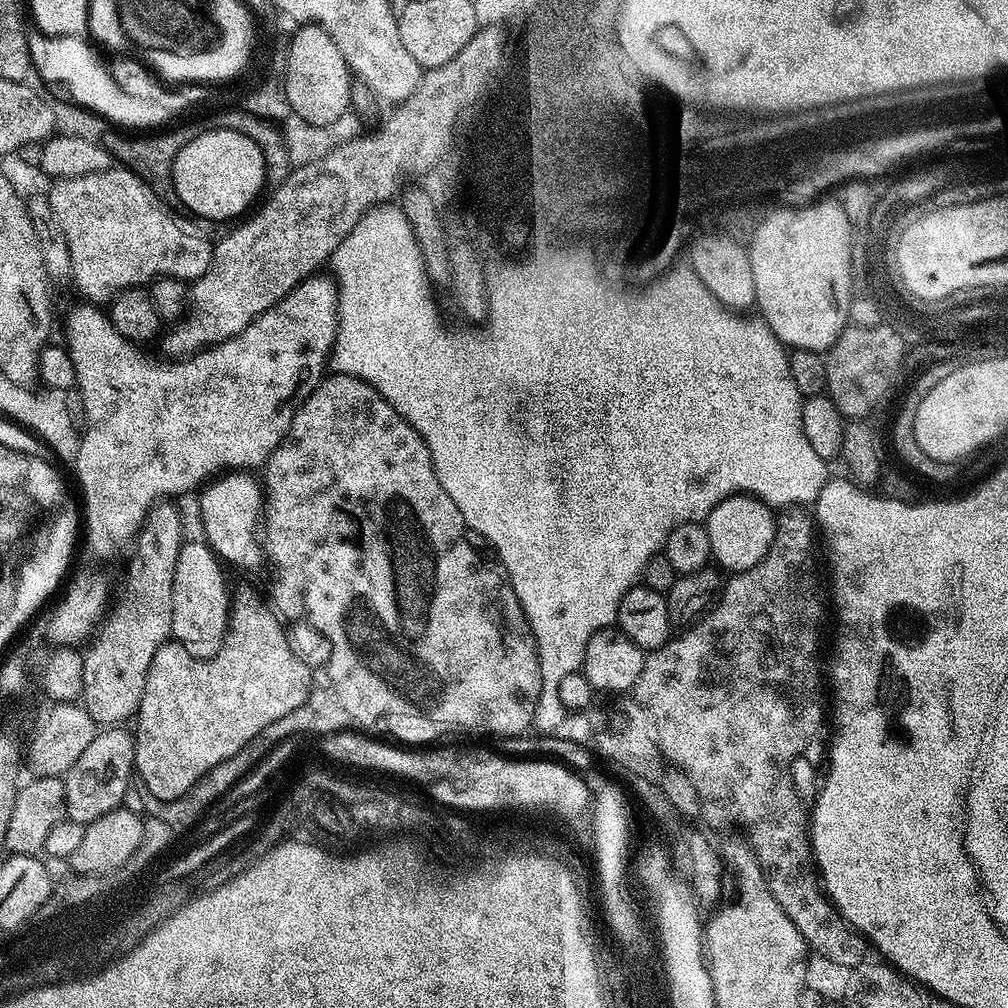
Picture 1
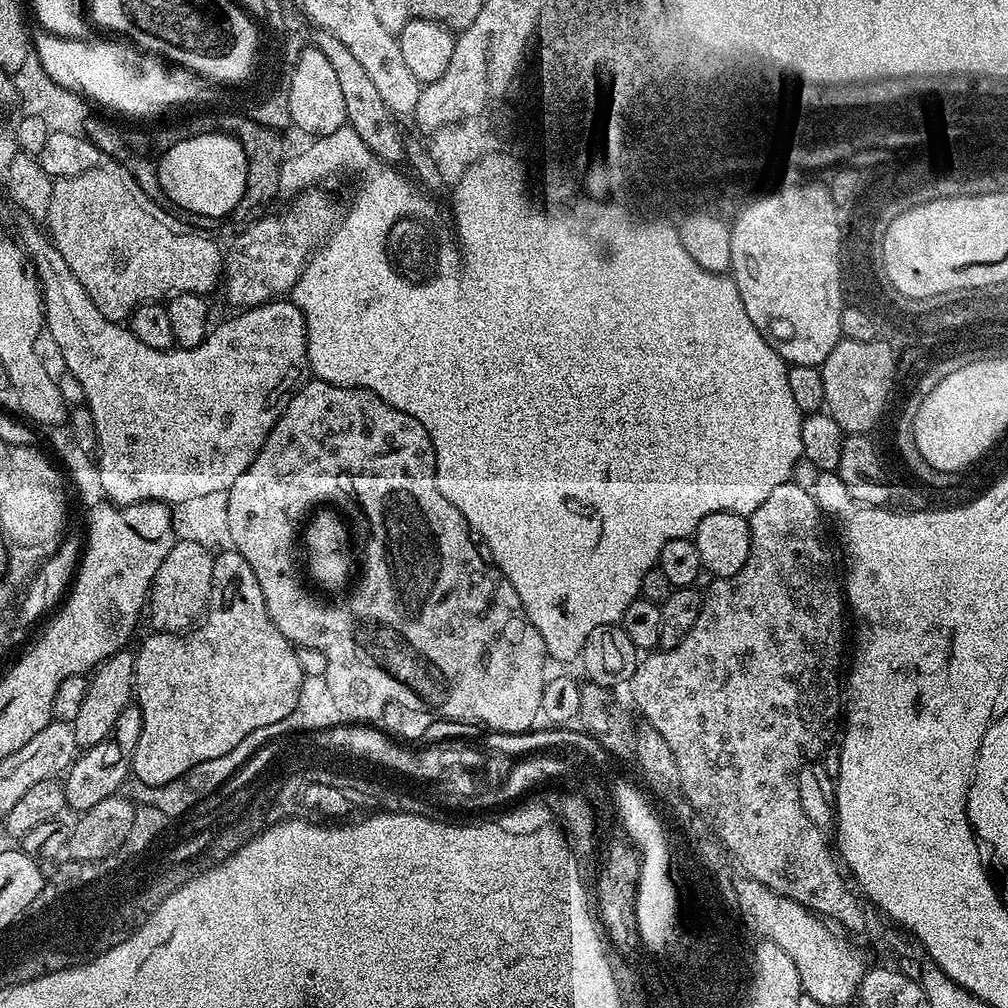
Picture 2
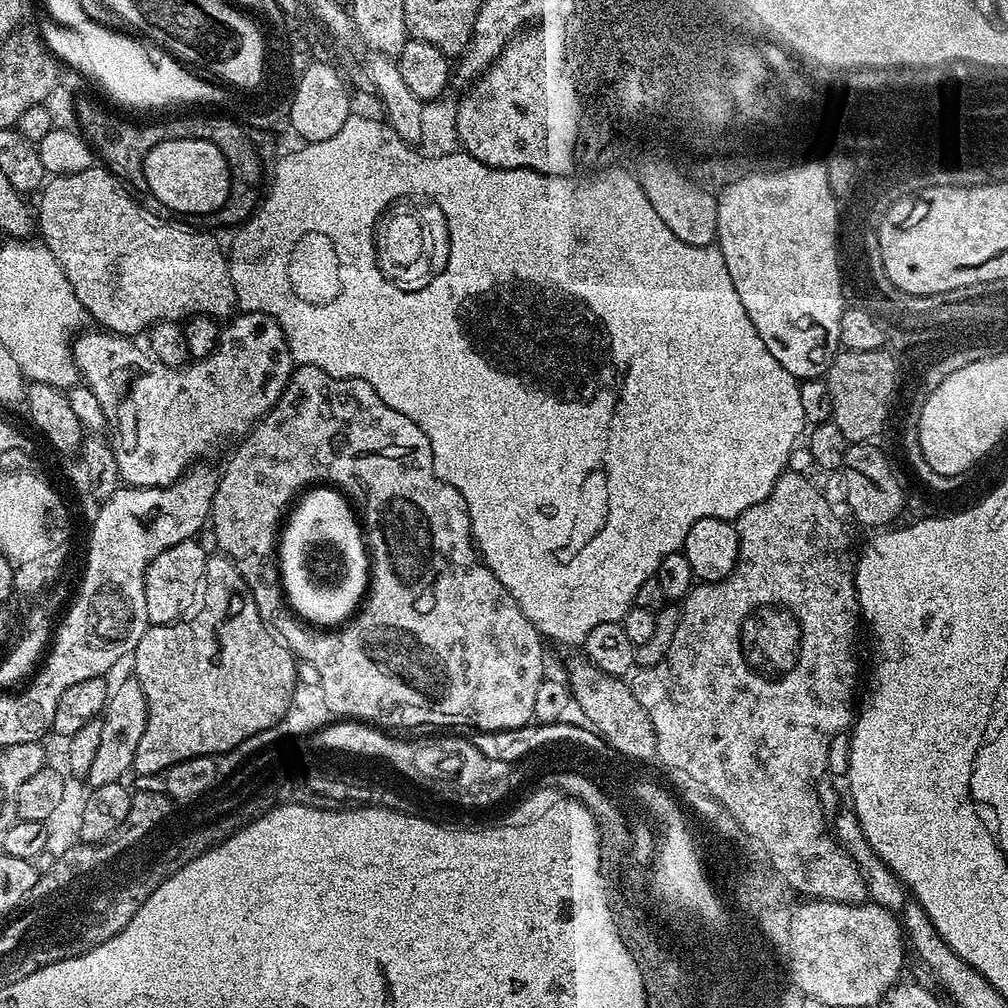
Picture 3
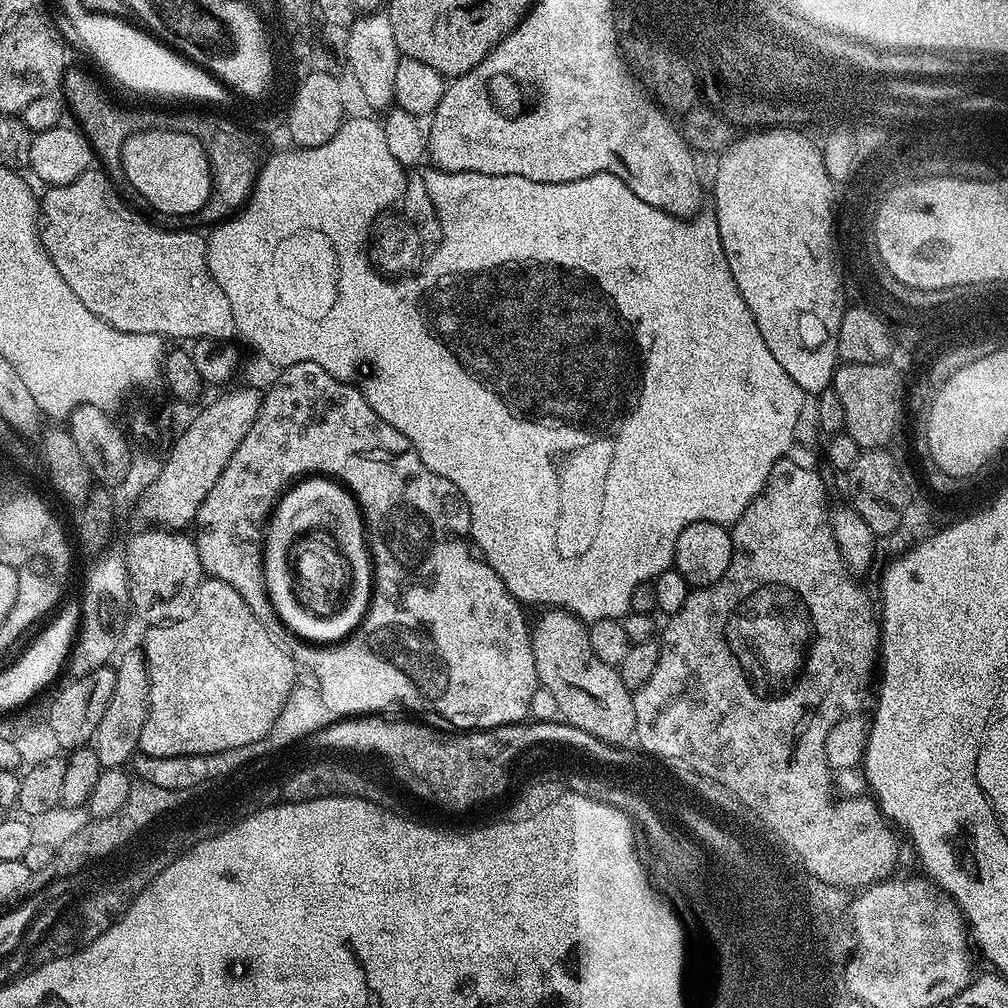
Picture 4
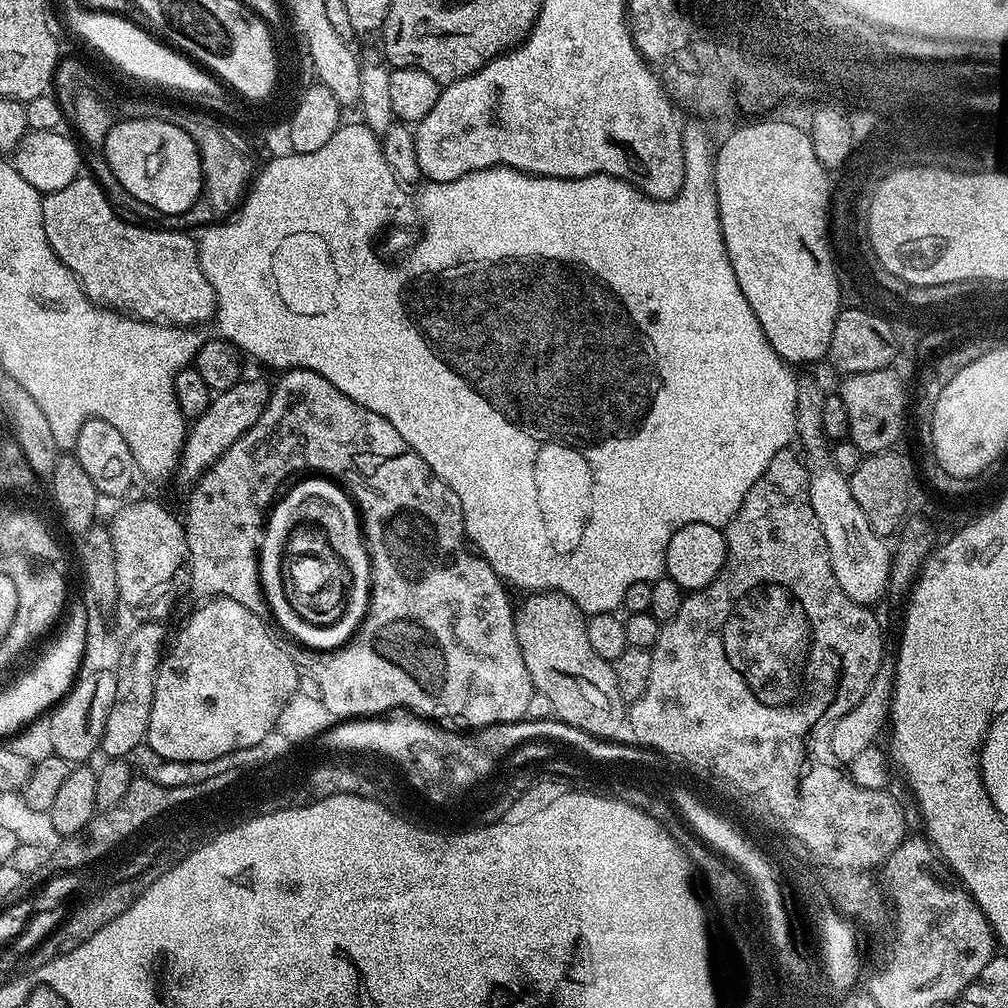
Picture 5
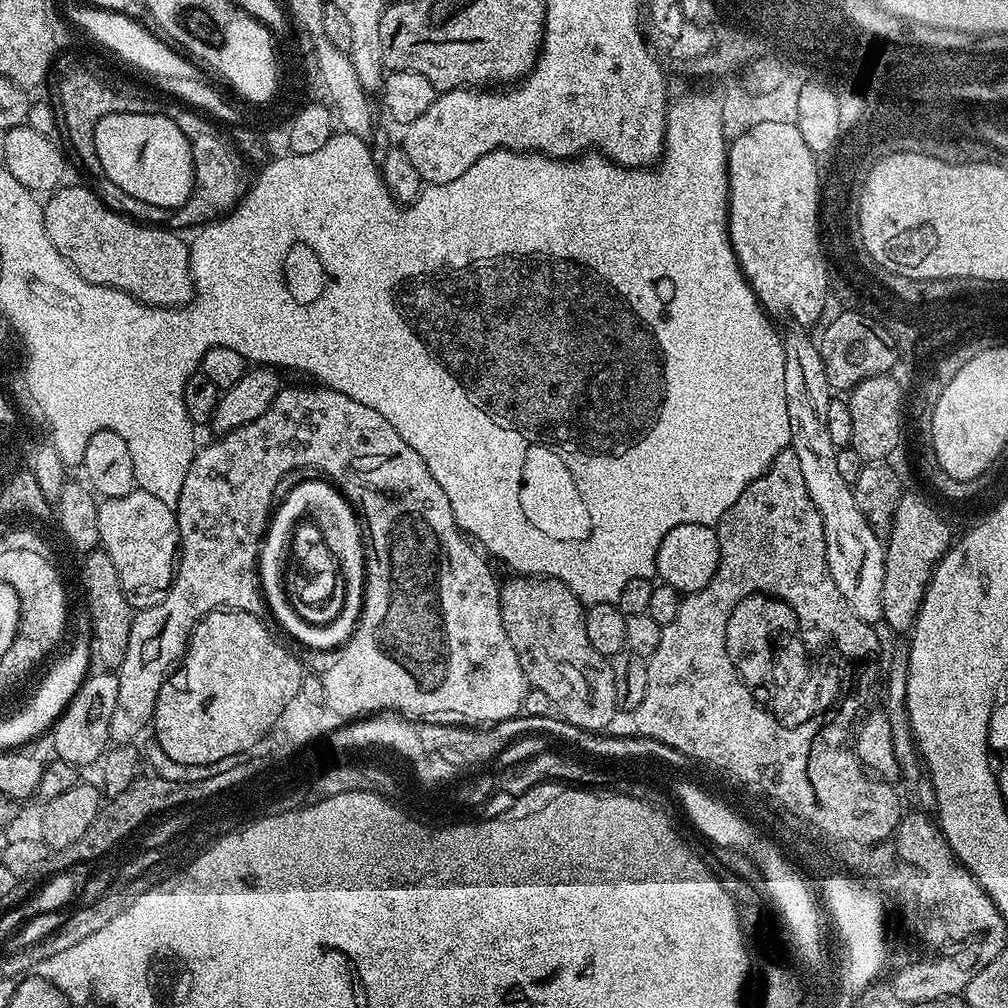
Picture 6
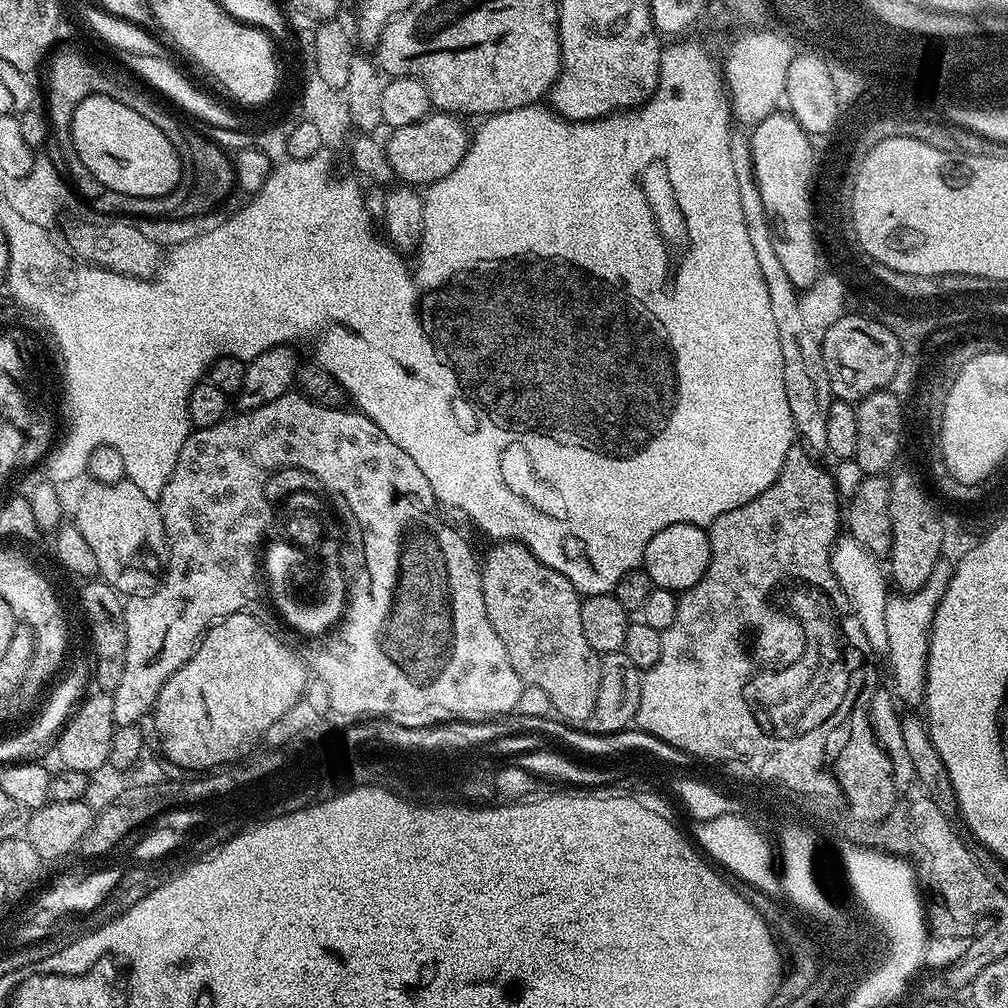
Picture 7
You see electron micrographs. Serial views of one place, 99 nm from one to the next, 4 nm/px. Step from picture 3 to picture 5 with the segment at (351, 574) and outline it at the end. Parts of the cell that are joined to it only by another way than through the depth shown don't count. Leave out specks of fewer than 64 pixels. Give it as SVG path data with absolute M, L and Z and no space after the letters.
M316 478L320 480L303 480L297 483L296 487L290 490L290 494L279 497L271 509L271 519L276 519L276 524L282 534L276 536L269 535L266 542L260 545L260 583L264 590L264 595L268 597L268 606L271 615L276 619L290 635L296 640L301 640L304 644L309 644L312 648L324 648L323 650L335 650L341 644L348 643L352 638L352 633L360 626L365 612L368 610L368 597L370 595L370 568L367 563L359 564L352 562L348 568L354 574L356 582L356 592L352 592L352 602L342 618L342 622L336 628L330 628L328 634L322 630L314 630L306 624L302 624L290 608L278 608L278 554L288 550L290 538L285 538L283 534L308 534L308 536L334 536L332 528L334 526L344 526L348 519L354 516L354 504L347 492L340 487L339 483L328 478Z

